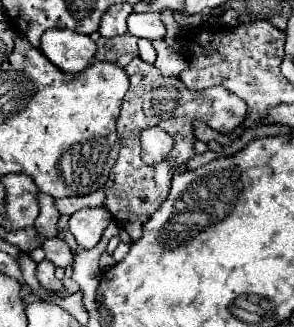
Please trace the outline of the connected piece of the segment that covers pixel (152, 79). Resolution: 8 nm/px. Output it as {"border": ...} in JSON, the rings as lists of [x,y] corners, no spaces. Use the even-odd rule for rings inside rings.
{"border":[[[140,56],[132,58],[124,70],[130,78],[130,88],[124,96],[120,118],[118,118],[118,136],[122,140],[122,150],[116,166],[112,168],[112,178],[108,178],[104,186],[104,194],[106,194],[104,208],[112,212],[114,220],[130,234],[134,242],[142,236],[142,226],[148,222],[152,212],[158,210],[164,198],[168,196],[170,182],[172,182],[172,176],[176,174],[176,168],[180,164],[186,164],[196,154],[194,120],[206,122],[212,130],[220,134],[230,134],[244,122],[246,106],[244,106],[244,100],[236,98],[232,92],[228,92],[222,86],[208,88],[202,92],[188,90],[178,78],[160,74],[160,70],[154,64],[144,62]],[[152,126],[166,130],[174,138],[174,148],[170,156],[156,166],[148,166],[140,158],[140,130],[152,128]]]}

